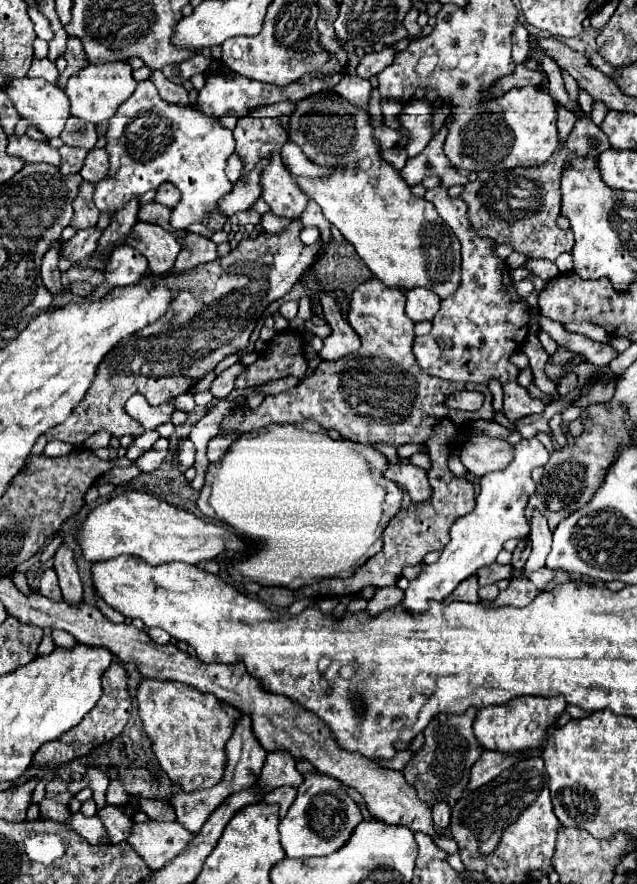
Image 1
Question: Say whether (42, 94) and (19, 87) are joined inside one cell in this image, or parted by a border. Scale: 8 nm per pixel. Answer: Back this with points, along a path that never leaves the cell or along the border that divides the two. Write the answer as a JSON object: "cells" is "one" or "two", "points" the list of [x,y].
{"cells":"one","points":[[31,94]]}

